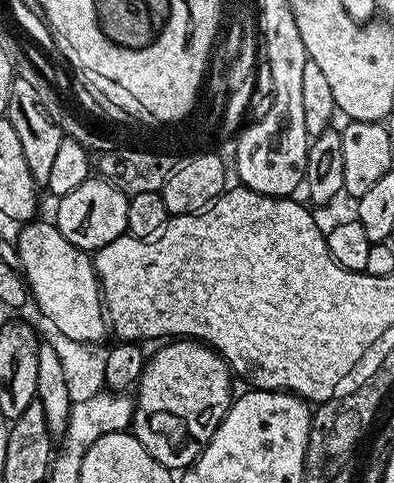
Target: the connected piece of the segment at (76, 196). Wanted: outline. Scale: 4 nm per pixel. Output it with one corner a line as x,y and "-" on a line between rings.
90,177
83,181
83,185
79,185
79,189
71,189
71,193
60,196
56,203
55,222
59,233
63,233
63,237
67,237
71,245
80,247
86,253
96,252
98,247
126,234
129,196
112,187
105,179

